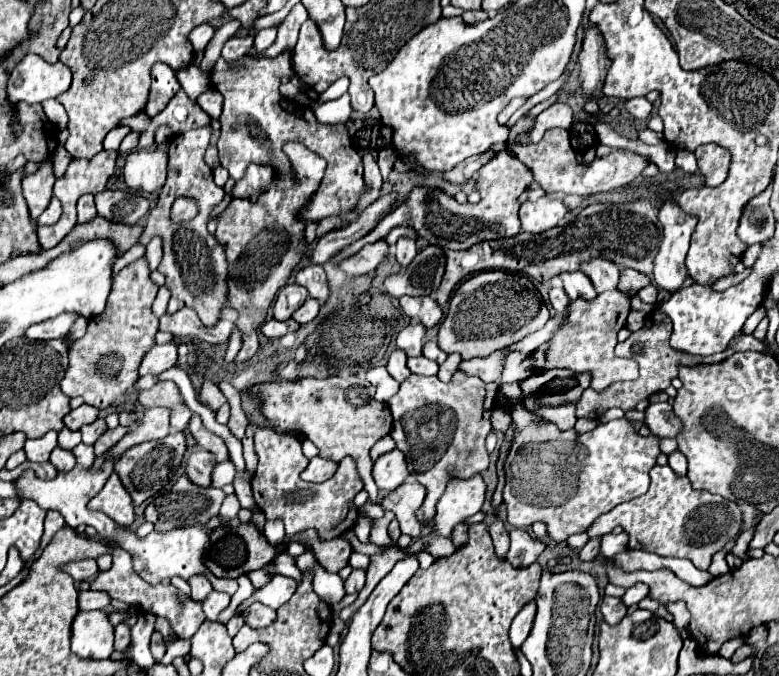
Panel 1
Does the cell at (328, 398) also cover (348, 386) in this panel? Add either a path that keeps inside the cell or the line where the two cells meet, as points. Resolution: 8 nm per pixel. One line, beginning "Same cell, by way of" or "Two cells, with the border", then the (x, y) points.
Same cell, by way of (335, 386)

